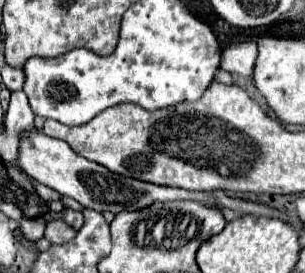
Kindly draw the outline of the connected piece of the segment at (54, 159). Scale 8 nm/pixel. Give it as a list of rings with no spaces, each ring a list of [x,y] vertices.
[[[31,131],[31,133],[23,133],[19,139],[19,157],[17,157],[17,165],[21,171],[25,171],[29,177],[37,179],[39,183],[55,189],[61,195],[73,197],[75,201],[79,201],[83,207],[89,207],[93,211],[111,211],[111,213],[119,213],[119,211],[133,211],[133,209],[143,209],[153,205],[155,201],[171,201],[171,199],[191,199],[191,201],[199,201],[205,205],[215,205],[219,209],[229,207],[233,211],[239,213],[253,213],[253,215],[267,215],[267,217],[279,217],[283,221],[289,223],[289,219],[279,213],[273,211],[265,205],[257,205],[257,203],[245,203],[241,199],[233,199],[227,197],[223,191],[213,191],[213,193],[199,193],[199,191],[183,191],[183,189],[173,189],[173,187],[161,187],[161,185],[153,185],[153,183],[145,183],[145,181],[137,181],[131,177],[123,177],[117,173],[111,173],[109,169],[105,169],[103,165],[97,165],[81,155],[77,155],[65,141],[61,139],[53,139],[47,137],[41,131]]]

